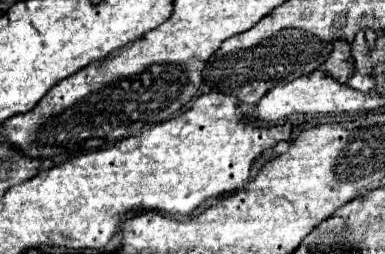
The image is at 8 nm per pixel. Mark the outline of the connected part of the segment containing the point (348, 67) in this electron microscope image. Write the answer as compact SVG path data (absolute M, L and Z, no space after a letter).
M336 42L334 44L334 52L332 56L324 62L322 70L326 70L332 78L340 80L340 82L348 82L348 78L356 72L352 66L352 46L350 42Z

